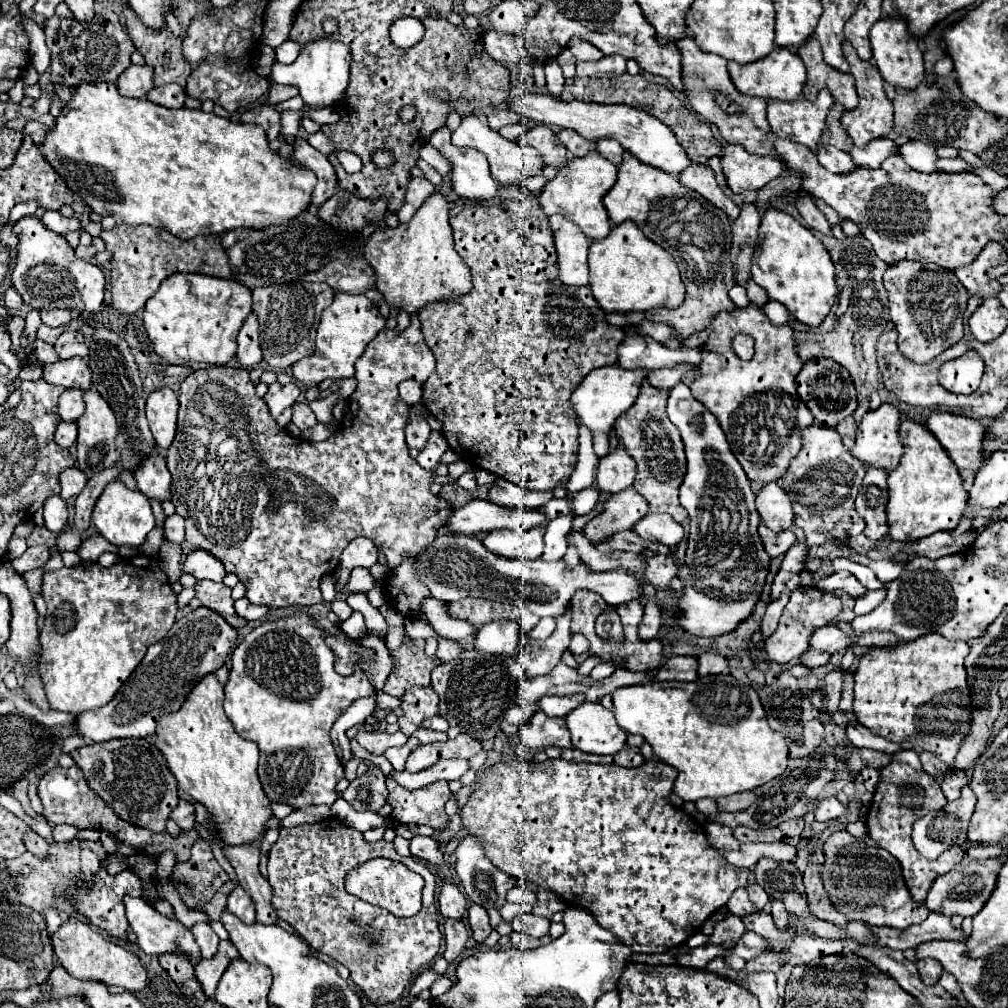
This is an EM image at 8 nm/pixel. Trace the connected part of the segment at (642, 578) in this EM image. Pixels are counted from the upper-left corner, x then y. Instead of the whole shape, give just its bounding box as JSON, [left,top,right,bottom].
[627,556,677,590]

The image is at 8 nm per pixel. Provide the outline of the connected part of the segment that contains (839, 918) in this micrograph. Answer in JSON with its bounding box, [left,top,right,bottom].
[803,864,847,926]

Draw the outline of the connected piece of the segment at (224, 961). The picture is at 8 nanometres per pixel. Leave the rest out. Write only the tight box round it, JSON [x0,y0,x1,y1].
[195,940,239,998]

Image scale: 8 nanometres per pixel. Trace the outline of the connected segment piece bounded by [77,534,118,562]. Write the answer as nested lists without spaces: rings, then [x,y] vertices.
[[[90,536],[82,542],[77,554],[83,562],[97,561],[97,558],[103,552],[118,553],[118,547],[113,544],[107,544],[107,540],[103,540],[103,536]]]

